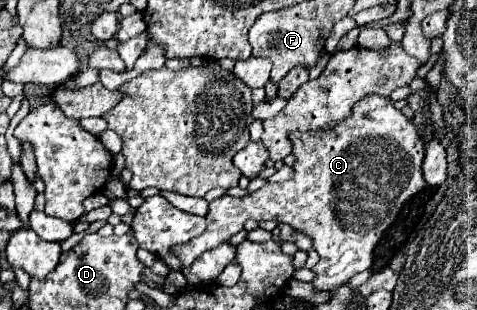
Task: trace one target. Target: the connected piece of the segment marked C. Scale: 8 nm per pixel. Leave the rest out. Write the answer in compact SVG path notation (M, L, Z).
M372 94L372 96L364 98L364 100L360 100L360 102L354 106L354 114L352 114L352 118L348 118L348 120L340 122L336 128L332 128L332 130L320 130L320 132L306 132L306 134L300 134L300 132L298 132L298 134L290 134L290 140L292 140L292 146L294 146L294 156L296 156L296 164L294 164L294 178L290 178L290 180L286 180L286 182L280 182L280 184L272 184L272 182L268 182L268 184L266 184L266 186L262 186L260 190L256 190L256 192L252 192L252 194L248 194L248 196L242 196L242 198L222 196L222 198L212 200L212 202L210 202L210 212L208 212L208 216L206 216L206 230L204 230L198 238L192 238L192 242L186 242L186 246L182 246L182 250L174 250L174 254L178 254L178 258L182 258L182 268L190 268L190 266L192 266L192 262L194 262L196 258L200 258L200 254L202 254L202 252L212 250L212 248L216 248L216 246L220 246L220 244L228 242L234 234L242 232L242 230L244 230L244 222L246 222L246 220L256 220L256 222L260 222L260 220L280 220L280 222L284 222L284 224L292 226L294 230L304 230L304 232L306 232L306 236L310 236L310 238L314 240L314 250L320 254L320 262L312 268L312 270L316 272L316 278L314 278L314 282L312 282L312 284L316 286L316 290L330 292L332 288L336 288L336 286L340 286L340 284L348 282L352 276L356 276L358 272L362 272L362 270L366 270L366 268L370 268L370 266L372 266L374 248L376 248L378 240L382 238L382 234L384 234L384 232L386 232L386 230L394 224L394 220L396 220L396 218L398 218L398 214L402 212L404 204L406 204L406 202L408 202L414 194L418 194L418 192L426 186L426 182L424 182L424 178L422 178L424 142L420 140L418 130L414 128L412 120L410 120L410 118L406 118L400 110L396 110L396 108L394 108L394 102L392 102L390 98L384 98L384 96L376 96L376 94Z

